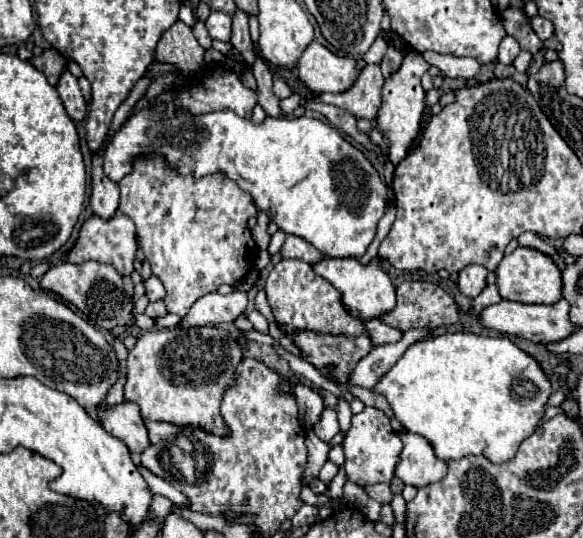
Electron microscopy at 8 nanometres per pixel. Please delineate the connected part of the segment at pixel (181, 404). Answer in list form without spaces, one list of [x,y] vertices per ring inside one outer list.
[[[173,327],[173,329],[151,329],[137,339],[135,347],[127,357],[127,383],[125,399],[141,407],[143,419],[167,421],[179,427],[201,427],[217,437],[227,437],[229,427],[221,417],[221,399],[225,389],[235,385],[237,365],[243,361],[243,351],[239,343],[231,337],[227,329],[221,327]]]

